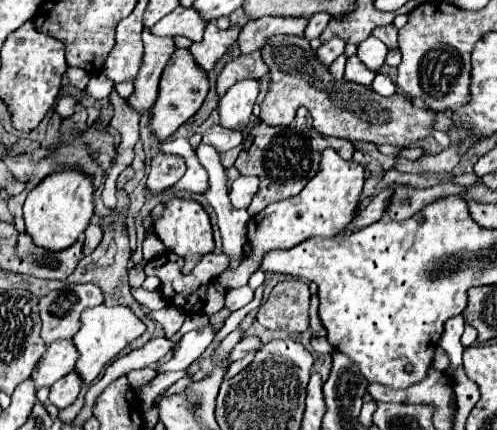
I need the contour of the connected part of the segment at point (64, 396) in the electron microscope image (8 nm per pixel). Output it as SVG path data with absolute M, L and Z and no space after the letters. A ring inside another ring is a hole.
M70 372L70 374L66 374L64 378L60 378L56 384L52 384L50 386L50 402L56 406L56 408L66 408L66 406L70 406L74 400L76 400L76 396L78 396L78 392L80 392L80 388L82 388L82 378L80 378L80 374L78 372Z

